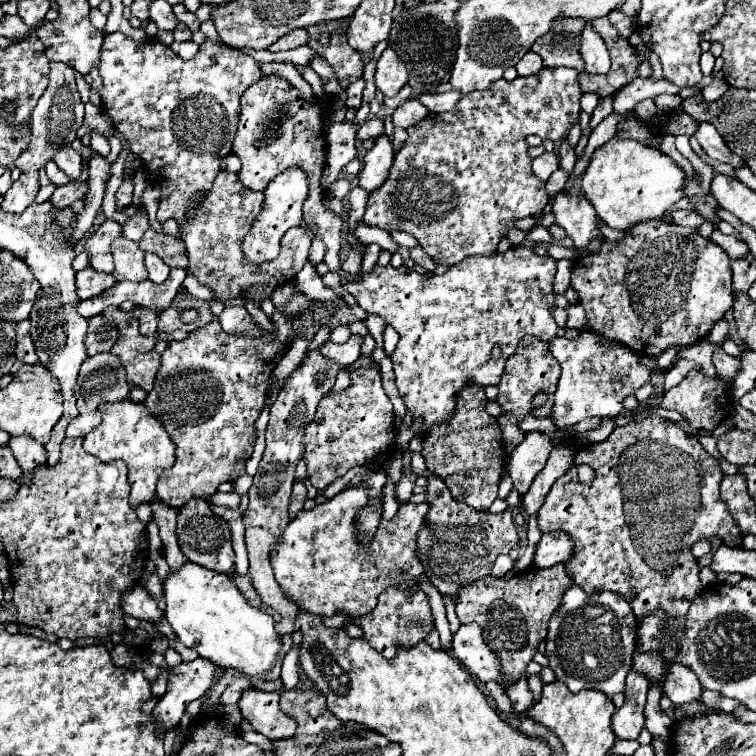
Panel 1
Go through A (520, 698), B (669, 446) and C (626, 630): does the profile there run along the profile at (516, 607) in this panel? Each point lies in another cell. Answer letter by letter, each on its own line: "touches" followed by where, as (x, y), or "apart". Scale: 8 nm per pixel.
A: touches (515, 681)
B: touches (566, 573)
C: touches (562, 596)

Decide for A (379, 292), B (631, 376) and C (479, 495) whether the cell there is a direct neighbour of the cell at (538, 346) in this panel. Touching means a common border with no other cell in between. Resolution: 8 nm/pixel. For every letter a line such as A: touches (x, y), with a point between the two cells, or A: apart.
A: touches (516, 350)
B: touches (558, 378)
C: touches (501, 439)

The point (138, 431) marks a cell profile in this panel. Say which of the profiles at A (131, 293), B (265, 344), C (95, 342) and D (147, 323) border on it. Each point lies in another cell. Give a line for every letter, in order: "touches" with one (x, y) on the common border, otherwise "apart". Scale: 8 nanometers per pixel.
A: apart
B: touches (170, 439)
C: apart
D: apart

